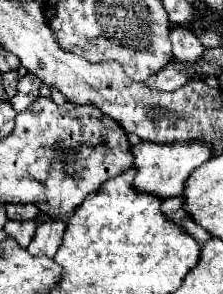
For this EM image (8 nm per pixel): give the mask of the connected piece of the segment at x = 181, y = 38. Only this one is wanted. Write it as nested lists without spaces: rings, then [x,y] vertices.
[[[174,26],[170,32],[170,42],[174,48],[174,58],[178,62],[196,62],[204,54],[202,42],[198,42],[198,38],[190,34],[188,26]]]

